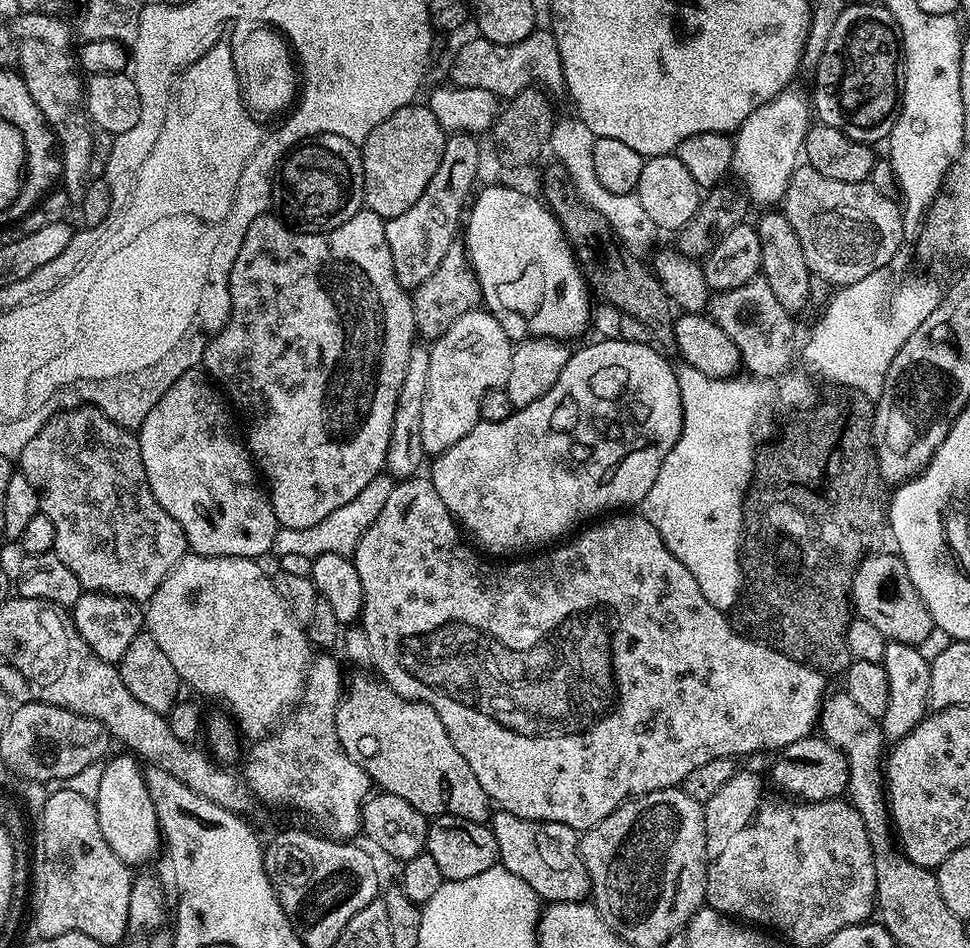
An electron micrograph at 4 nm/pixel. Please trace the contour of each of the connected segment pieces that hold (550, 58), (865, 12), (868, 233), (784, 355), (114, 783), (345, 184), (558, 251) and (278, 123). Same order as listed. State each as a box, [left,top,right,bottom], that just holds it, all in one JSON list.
[[451,27,565,98],[810,2,901,146],[782,162,906,286],[710,275,793,376],[94,754,162,866],[272,134,364,232],[462,184,594,342],[236,26,304,136]]

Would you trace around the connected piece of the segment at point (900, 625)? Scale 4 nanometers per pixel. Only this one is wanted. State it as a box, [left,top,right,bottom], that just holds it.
[852,552,934,646]

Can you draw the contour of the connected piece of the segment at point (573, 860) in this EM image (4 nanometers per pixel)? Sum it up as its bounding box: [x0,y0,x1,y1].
[490,810,592,904]

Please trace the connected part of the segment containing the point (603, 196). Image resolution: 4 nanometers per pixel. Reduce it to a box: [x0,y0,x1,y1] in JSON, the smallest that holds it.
[547,118,657,252]

